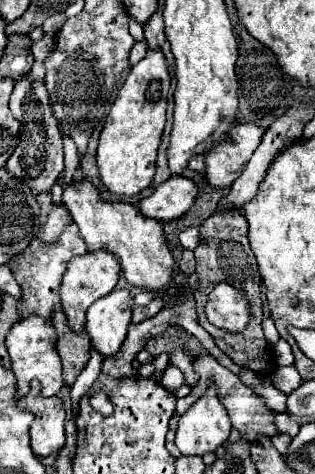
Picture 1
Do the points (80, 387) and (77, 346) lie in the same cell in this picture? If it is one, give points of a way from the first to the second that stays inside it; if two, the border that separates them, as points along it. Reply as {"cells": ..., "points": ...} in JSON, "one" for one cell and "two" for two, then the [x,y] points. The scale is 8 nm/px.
{"cells":"two","points":[[71,388],[75,383],[77,377],[79,377],[80,373],[86,367],[90,359],[92,348]]}

